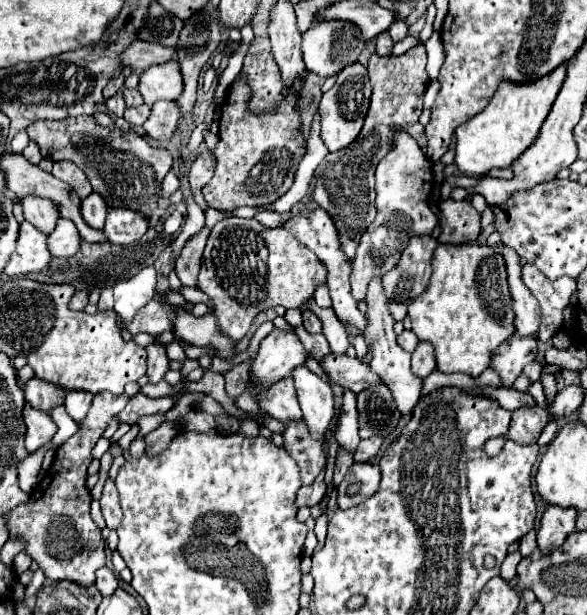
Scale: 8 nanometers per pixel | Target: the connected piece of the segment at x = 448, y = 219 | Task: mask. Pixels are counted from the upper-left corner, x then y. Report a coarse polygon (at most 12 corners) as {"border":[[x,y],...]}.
{"border":[[469,199],[439,201],[439,243],[465,243],[481,233]]}

